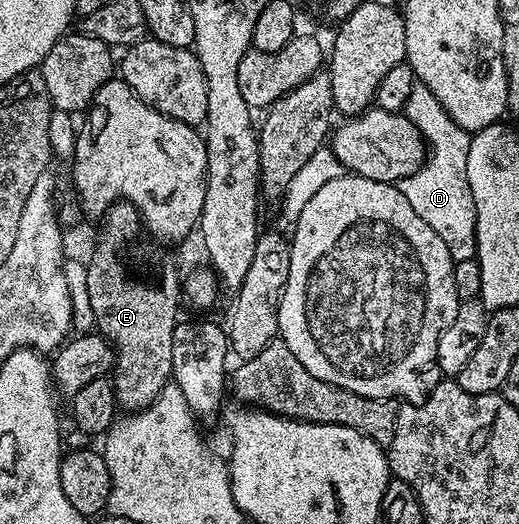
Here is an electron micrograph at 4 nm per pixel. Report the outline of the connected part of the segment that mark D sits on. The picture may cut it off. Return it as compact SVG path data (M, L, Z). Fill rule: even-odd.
M420 82L414 84L403 114L420 130L427 145L427 155L422 168L397 181L397 189L407 202L411 202L415 214L419 214L419 218L423 218L423 222L427 222L427 226L431 226L431 230L447 242L447 250L454 262L474 259L477 255L477 215L471 186L467 182L470 133L453 121L451 114L443 110L439 98L435 98L435 94L431 94L431 90Z

